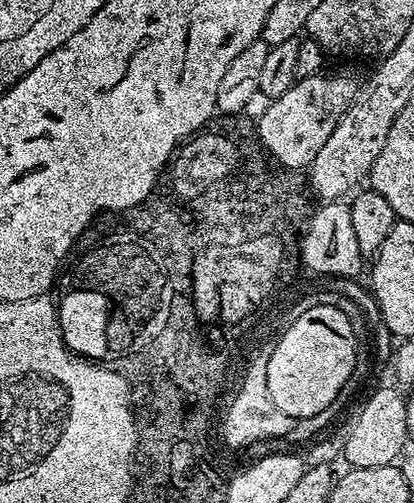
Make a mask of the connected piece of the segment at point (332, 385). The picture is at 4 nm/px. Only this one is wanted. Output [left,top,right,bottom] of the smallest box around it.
[268,303,360,418]

